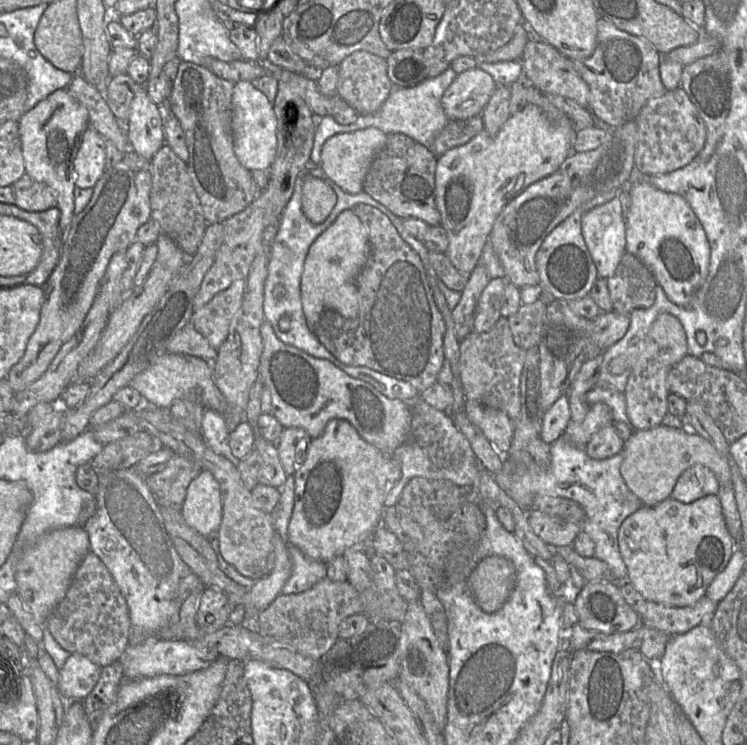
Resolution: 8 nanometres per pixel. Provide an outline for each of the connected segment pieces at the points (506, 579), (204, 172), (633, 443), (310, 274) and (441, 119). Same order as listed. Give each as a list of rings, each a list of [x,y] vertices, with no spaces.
[[[497,555],[483,559],[468,579],[469,591],[480,609],[491,614],[508,600],[516,582],[513,563]]]
[[[181,61],[167,102],[169,113],[177,118],[185,135],[186,165],[207,224],[222,223],[240,213],[264,191],[257,188],[252,172],[240,164],[234,152],[231,127],[234,84],[201,65]]]
[[[662,424],[648,429],[636,429],[624,444],[621,474],[626,486],[645,506],[652,506],[668,498],[681,474],[694,464],[709,468],[720,487],[731,484],[730,466],[715,447],[696,432],[672,428]]]
[[[351,209],[340,213],[330,227],[312,243],[301,276],[302,307],[308,327],[312,331],[326,309],[333,309],[345,318],[357,316],[359,295],[356,280],[369,253],[368,231]]]
[[[449,66],[437,77],[426,78],[414,86],[402,87],[393,85],[389,97],[377,112],[359,115],[358,119],[349,125],[339,124],[332,115],[319,118],[316,125],[313,148],[307,163],[307,170],[320,165],[322,147],[329,138],[337,134],[352,133],[369,127],[378,128],[387,135],[391,133],[405,134],[430,149],[437,135],[449,121],[441,105],[441,99],[457,75]]]

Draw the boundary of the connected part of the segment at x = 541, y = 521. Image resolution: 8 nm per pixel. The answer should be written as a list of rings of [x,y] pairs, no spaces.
[[[532,510],[529,525],[533,532],[551,547],[573,546],[576,536],[582,531],[582,524]]]

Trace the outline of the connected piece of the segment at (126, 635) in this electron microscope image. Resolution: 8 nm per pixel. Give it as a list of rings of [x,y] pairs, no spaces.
[[[91,551],[80,563],[65,597],[44,625],[64,650],[85,656],[101,667],[119,661],[131,639],[126,599],[106,565]]]

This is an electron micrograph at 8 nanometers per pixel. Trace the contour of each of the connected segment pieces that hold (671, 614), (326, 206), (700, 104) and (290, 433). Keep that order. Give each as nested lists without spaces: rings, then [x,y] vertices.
[[[707,597],[685,607],[671,607],[646,601],[645,611],[640,615],[640,624],[670,636],[686,633],[711,619],[717,609],[717,604]]]
[[[311,175],[305,178],[302,187],[302,211],[310,222],[324,222],[336,202],[336,193],[324,180]]]
[[[721,49],[684,66],[680,79],[680,88],[688,95],[706,127],[706,142],[697,157],[709,158],[715,151],[724,129],[731,107],[731,74],[726,55]]]
[[[301,427],[285,428],[276,445],[279,458],[287,475],[294,475],[312,438]]]

